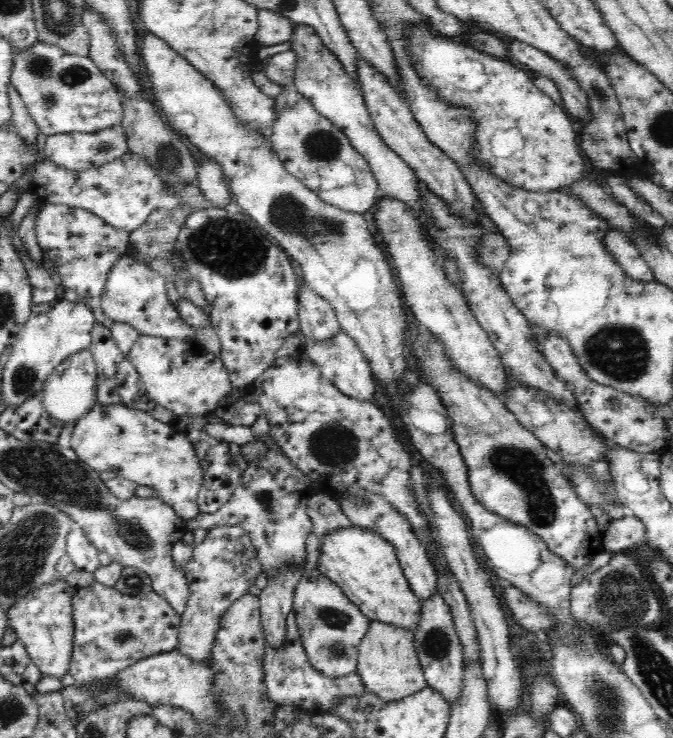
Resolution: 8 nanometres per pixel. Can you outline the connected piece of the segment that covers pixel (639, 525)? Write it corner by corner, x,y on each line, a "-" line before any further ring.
631,513
611,521
603,533
603,548
613,554
633,548
638,542
645,540
644,523

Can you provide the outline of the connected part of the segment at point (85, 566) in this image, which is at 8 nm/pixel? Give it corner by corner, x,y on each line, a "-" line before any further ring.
75,525
67,536
67,554
74,561
76,570
94,572
101,566
99,550
78,525

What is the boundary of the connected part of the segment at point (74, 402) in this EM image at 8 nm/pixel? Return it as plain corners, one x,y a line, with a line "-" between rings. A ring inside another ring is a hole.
85,347
68,358
65,358
47,378
44,390
41,395
44,409
48,411
52,419
60,420
62,425
68,422
77,422
90,412
90,409
96,404
96,379
97,368
88,347

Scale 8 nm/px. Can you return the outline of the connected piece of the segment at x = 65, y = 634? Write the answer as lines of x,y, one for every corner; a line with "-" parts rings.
62,578
42,588
32,590
20,598
7,612
8,626
14,629
18,639
24,643
27,653
44,676
63,680
69,674
73,649
73,608
72,597
75,587
70,587

